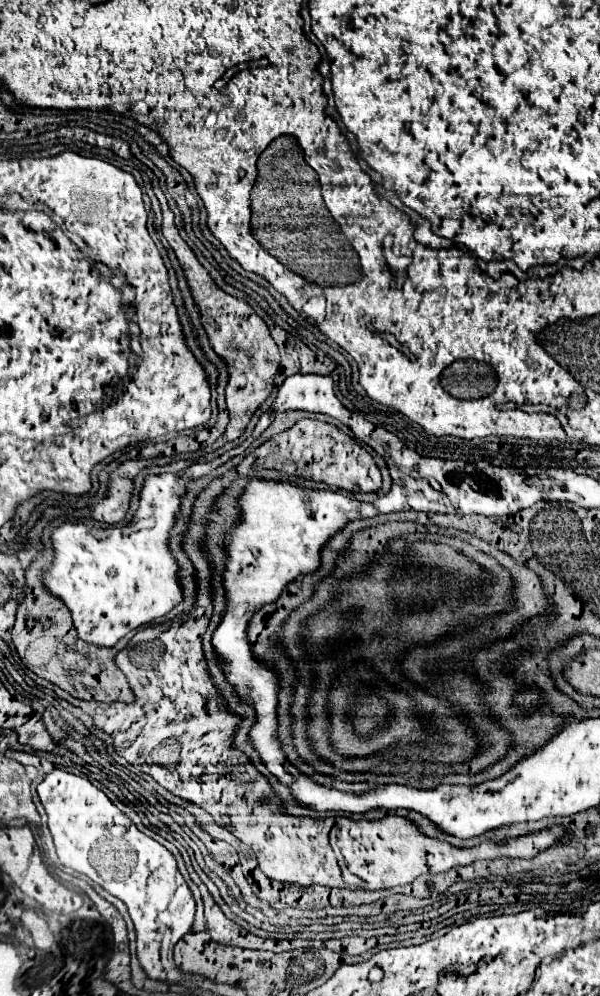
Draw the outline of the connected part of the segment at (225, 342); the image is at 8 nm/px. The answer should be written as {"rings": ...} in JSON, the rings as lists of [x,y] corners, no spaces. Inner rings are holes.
{"rings":[[[147,169],[147,177],[153,181],[153,189],[155,195],[161,203],[163,209],[163,235],[169,241],[169,245],[175,249],[177,259],[181,263],[181,267],[185,269],[187,275],[187,283],[191,287],[193,299],[201,309],[201,321],[207,329],[209,341],[213,345],[213,349],[217,351],[217,355],[221,355],[227,365],[229,365],[229,383],[227,383],[227,409],[229,409],[229,425],[227,431],[223,433],[223,437],[219,437],[211,447],[207,447],[207,451],[215,451],[219,447],[223,447],[229,441],[235,441],[239,437],[239,433],[245,431],[247,423],[251,421],[253,413],[263,405],[263,401],[269,397],[271,389],[273,389],[273,377],[279,369],[279,349],[275,345],[275,341],[269,335],[269,327],[265,325],[265,321],[261,317],[257,317],[257,313],[251,309],[249,303],[227,295],[225,291],[221,291],[217,287],[217,283],[211,279],[211,275],[207,273],[207,269],[197,261],[193,249],[185,243],[185,239],[179,235],[179,229],[175,225],[175,215],[167,205],[167,199],[161,191],[159,179],[155,177],[155,173],[151,169]]]}

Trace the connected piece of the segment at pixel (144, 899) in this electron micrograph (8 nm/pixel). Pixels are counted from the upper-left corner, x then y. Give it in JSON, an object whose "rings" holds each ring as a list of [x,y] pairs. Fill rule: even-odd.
{"rings":[[[53,769],[37,785],[37,793],[49,817],[47,825],[59,861],[65,867],[91,877],[127,905],[137,931],[137,959],[151,979],[159,979],[159,943],[163,943],[165,937],[159,935],[159,931],[169,929],[189,933],[195,919],[195,899],[181,873],[177,873],[175,857],[161,843],[141,833],[101,789],[79,775]],[[147,909],[161,913],[147,915]]]}

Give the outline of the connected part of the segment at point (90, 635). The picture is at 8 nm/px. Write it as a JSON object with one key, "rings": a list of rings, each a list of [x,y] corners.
{"rings":[[[243,441],[211,463],[197,463],[181,473],[147,475],[145,487],[141,489],[139,511],[129,525],[89,529],[85,525],[65,523],[53,531],[55,561],[45,573],[43,583],[53,595],[59,595],[59,599],[67,603],[73,625],[85,643],[113,647],[127,633],[155,621],[155,617],[167,615],[173,607],[183,603],[179,565],[167,545],[171,529],[177,523],[181,495],[185,495],[185,487],[191,479],[211,473],[229,459],[243,455],[249,447],[251,445]]]}

